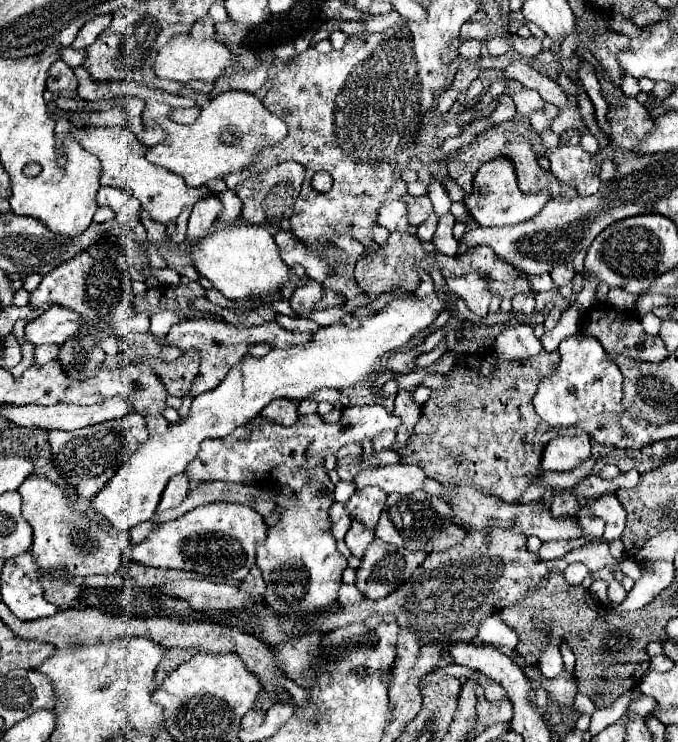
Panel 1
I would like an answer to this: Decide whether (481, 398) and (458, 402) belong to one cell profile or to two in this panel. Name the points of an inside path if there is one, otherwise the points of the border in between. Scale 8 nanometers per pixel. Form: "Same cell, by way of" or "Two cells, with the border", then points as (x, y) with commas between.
Same cell, by way of (470, 400)

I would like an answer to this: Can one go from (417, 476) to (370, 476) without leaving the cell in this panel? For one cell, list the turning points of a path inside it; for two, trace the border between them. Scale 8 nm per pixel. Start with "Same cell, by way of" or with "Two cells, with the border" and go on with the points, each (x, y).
Same cell, by way of (393, 474)

